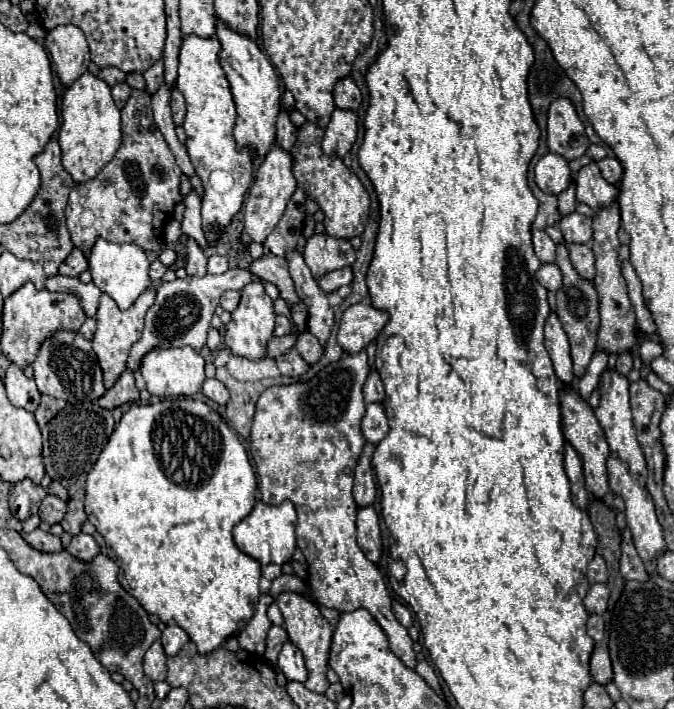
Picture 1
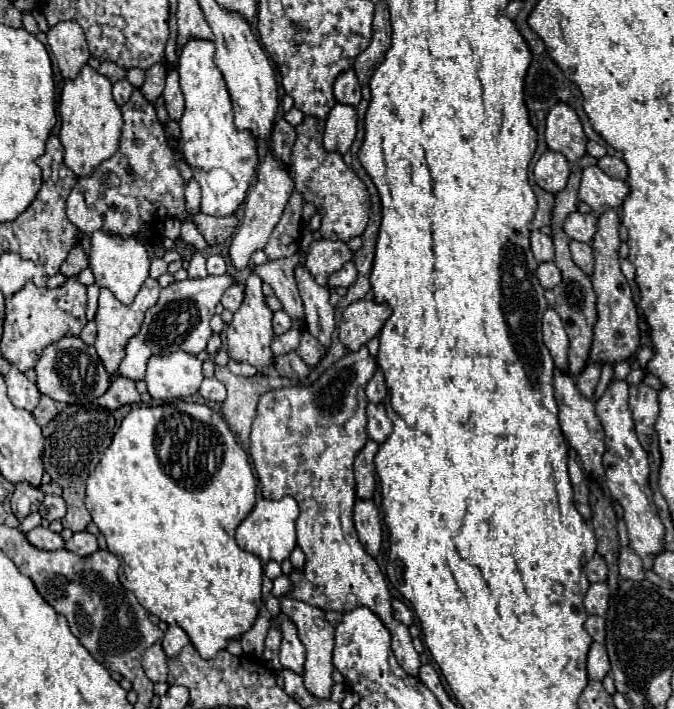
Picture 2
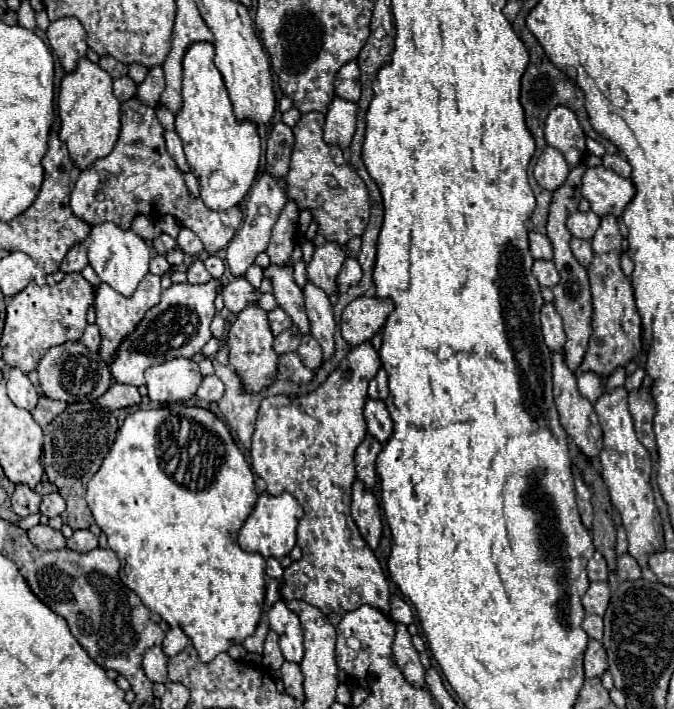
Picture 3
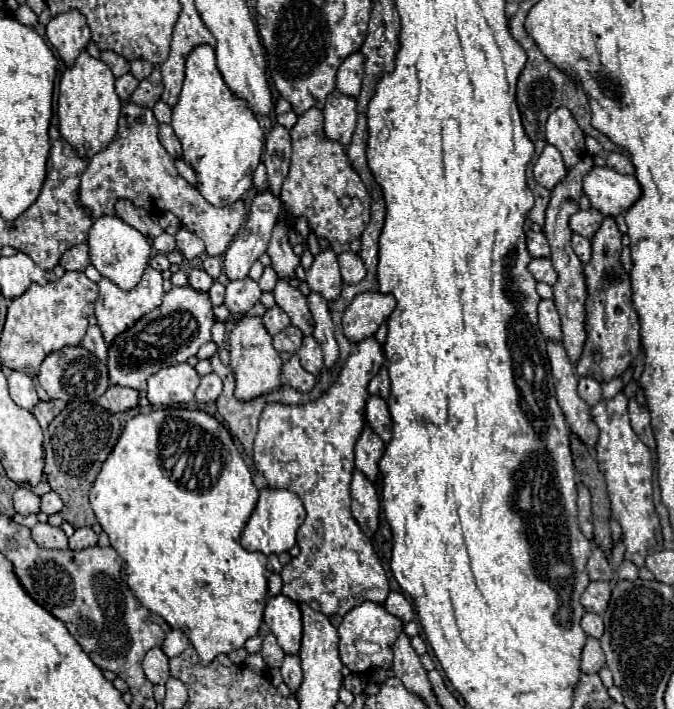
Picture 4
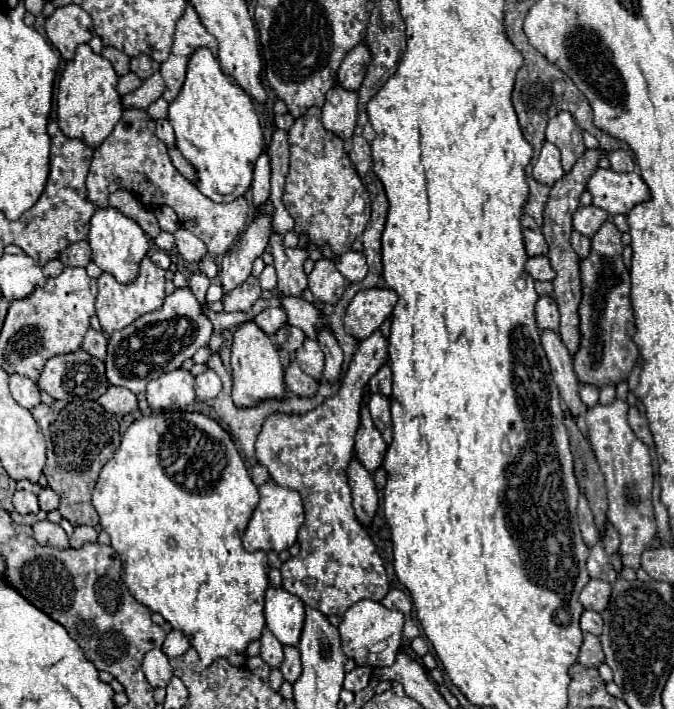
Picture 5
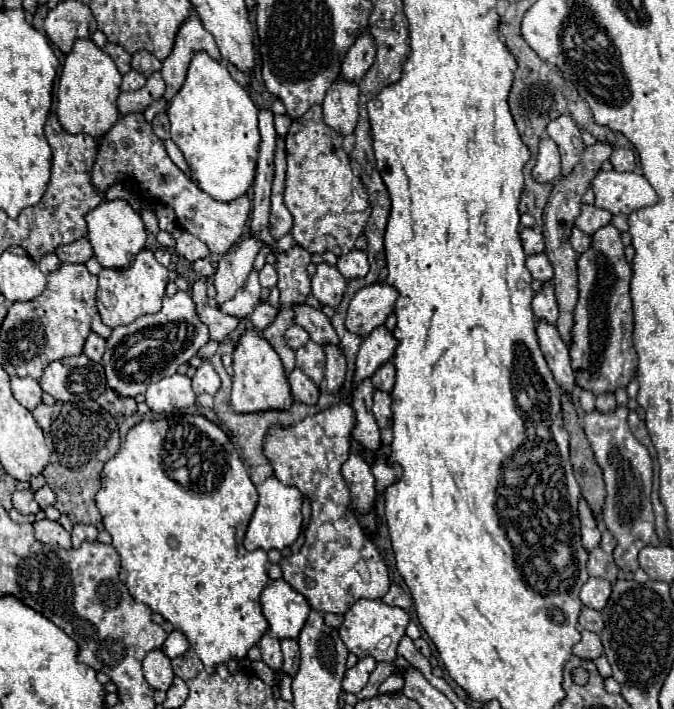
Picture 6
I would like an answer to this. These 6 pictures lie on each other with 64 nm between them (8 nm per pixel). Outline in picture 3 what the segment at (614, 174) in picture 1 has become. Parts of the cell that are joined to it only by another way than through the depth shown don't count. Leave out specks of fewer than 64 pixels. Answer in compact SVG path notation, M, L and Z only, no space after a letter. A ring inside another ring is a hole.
M606 154L606 156L602 158L602 166L608 168L608 170L612 170L612 172L616 172L616 174L622 176L622 178L630 178L630 172L632 172L628 160L626 160L624 156L618 156L618 154L612 154L612 156Z

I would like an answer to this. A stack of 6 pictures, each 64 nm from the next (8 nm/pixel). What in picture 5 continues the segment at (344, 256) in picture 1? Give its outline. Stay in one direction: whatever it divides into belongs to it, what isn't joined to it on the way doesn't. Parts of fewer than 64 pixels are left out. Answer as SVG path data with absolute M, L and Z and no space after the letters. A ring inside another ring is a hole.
M320 258L314 264L314 270L308 274L308 288L320 302L336 304L342 298L344 284L344 276L338 272L334 260L330 258Z

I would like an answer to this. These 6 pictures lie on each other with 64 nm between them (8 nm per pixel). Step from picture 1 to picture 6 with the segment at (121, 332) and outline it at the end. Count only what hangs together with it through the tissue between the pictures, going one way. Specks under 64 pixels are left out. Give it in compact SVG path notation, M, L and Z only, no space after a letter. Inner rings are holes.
M142 250L132 266L126 270L110 270L104 268L98 274L98 292L96 292L96 304L98 312L102 316L102 322L110 328L126 326L134 322L142 314L154 314L160 310L162 300L166 296L166 284L168 284L168 268L160 266L150 250Z

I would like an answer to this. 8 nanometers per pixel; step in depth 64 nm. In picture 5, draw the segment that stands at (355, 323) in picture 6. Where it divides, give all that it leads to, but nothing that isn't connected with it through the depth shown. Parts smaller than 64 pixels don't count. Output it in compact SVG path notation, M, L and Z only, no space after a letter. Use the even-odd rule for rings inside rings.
M388 288L360 290L346 308L344 330L356 340L368 338L392 314L396 302L398 296L394 290Z

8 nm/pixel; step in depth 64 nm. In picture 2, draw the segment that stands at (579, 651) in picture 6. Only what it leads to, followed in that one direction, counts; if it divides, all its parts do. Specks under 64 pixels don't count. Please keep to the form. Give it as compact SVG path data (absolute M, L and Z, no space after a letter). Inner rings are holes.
M594 642L588 652L588 678L604 680L604 676L608 676L608 672L610 672L610 660L608 660L606 648L602 644Z

